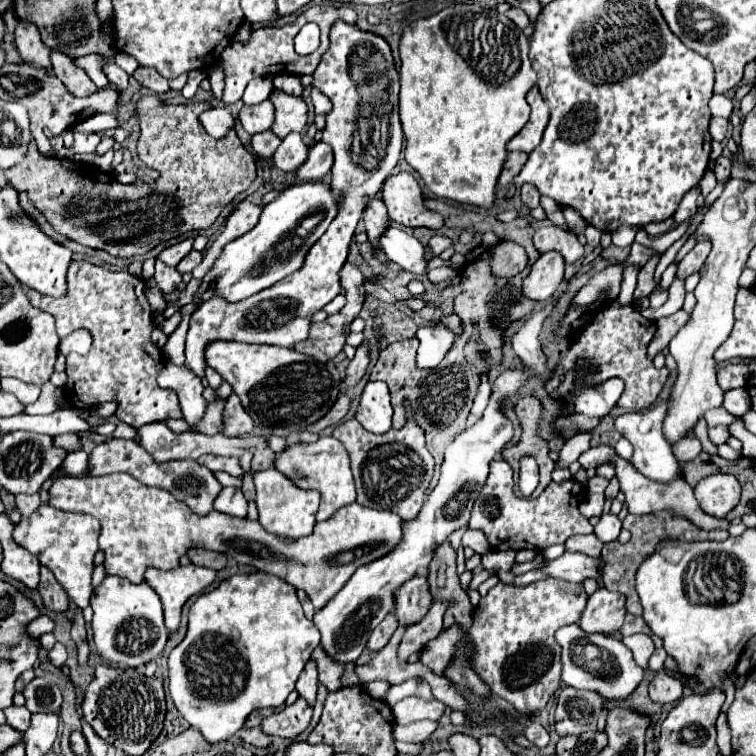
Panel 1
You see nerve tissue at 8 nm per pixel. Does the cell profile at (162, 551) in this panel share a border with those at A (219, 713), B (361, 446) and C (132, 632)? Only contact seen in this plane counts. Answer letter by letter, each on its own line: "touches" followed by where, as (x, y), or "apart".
A: touches (274, 575)
B: touches (382, 509)
C: touches (126, 578)

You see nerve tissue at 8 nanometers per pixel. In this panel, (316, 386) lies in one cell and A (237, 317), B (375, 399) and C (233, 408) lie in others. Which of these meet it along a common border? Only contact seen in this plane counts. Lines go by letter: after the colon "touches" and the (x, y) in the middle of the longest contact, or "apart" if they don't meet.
A: touches (244, 343)
B: apart
C: touches (244, 407)

